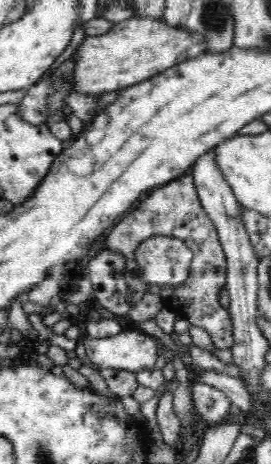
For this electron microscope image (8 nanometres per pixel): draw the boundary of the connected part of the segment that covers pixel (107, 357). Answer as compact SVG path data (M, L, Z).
M121 331L106 338L83 340L87 357L99 368L155 370L158 358L157 338L139 331Z

